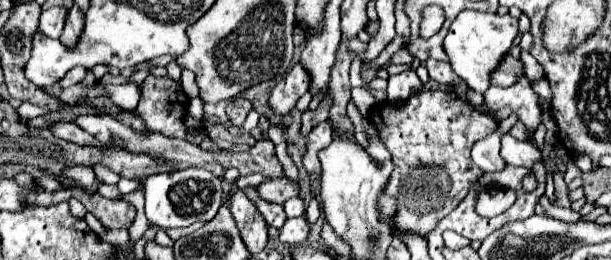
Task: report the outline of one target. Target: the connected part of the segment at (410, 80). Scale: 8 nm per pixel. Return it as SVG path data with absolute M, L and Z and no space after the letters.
M403 71L399 75L389 77L389 89L387 89L387 99L389 101L405 101L415 87L421 87L421 81L415 71Z

